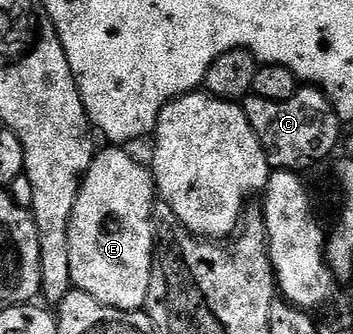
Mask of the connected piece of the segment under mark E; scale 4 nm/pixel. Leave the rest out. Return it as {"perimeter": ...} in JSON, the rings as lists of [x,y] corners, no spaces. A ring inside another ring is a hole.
{"perimeter":[[[104,146],[92,157],[88,172],[78,190],[72,217],[68,223],[68,249],[70,250],[70,278],[79,291],[90,294],[107,308],[123,312],[141,311],[150,290],[150,270],[154,247],[154,219],[152,203],[157,203],[156,182],[151,171],[144,168],[120,146]]]}

